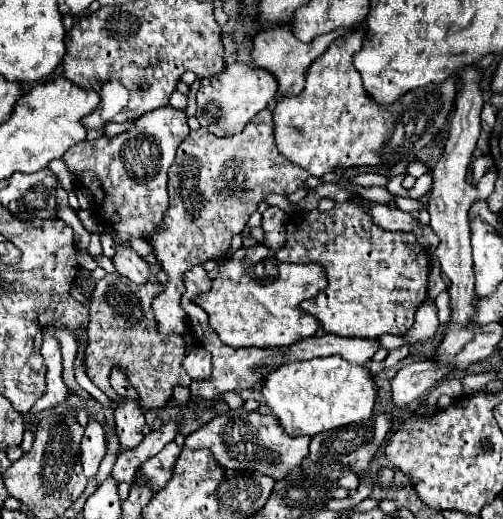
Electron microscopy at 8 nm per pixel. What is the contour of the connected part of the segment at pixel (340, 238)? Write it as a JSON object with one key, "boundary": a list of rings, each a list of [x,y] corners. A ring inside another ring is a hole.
{"boundary":[[[351,201],[337,203],[331,211],[297,211],[287,223],[285,245],[275,253],[279,261],[287,263],[319,263],[325,267],[329,277],[327,289],[317,293],[313,299],[303,301],[301,309],[315,315],[327,333],[343,337],[375,339],[383,333],[405,335],[415,319],[417,307],[427,299],[427,279],[431,269],[429,251],[417,241],[413,233],[387,231],[373,225],[369,213]]]}

